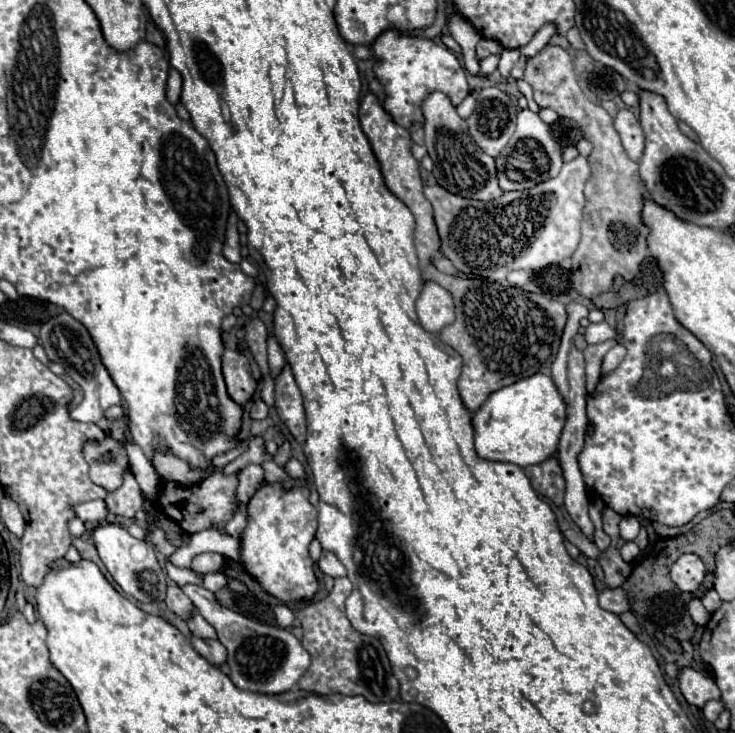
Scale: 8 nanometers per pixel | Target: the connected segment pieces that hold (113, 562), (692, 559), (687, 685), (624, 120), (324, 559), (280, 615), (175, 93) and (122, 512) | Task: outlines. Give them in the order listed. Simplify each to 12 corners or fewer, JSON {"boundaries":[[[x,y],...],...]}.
{"boundaries":[[[101,524],[91,538],[125,594],[165,598],[167,572],[149,542],[121,524]],[[683,554],[671,568],[681,592],[695,592],[703,582],[703,562]],[[693,668],[679,672],[687,704],[719,700],[717,684]],[[627,108],[619,110],[615,130],[633,162],[643,154],[643,130]],[[323,552],[317,566],[327,576],[345,576],[333,552]],[[275,606],[275,618],[281,628],[289,628],[293,612],[287,606]],[[171,68],[167,80],[167,100],[177,104],[181,98],[181,74]],[[125,472],[119,490],[105,498],[107,510],[121,518],[135,518],[143,508],[139,484]]]}

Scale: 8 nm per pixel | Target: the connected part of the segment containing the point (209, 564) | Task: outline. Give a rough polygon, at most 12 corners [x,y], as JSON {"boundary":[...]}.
{"boundary":[[199,554],[193,570],[201,574],[223,568],[221,554]]}

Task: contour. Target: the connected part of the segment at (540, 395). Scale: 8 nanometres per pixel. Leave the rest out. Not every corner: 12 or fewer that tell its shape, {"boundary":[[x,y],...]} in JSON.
{"boundary":[[547,374],[473,414],[483,460],[533,466],[557,452],[567,404]]}

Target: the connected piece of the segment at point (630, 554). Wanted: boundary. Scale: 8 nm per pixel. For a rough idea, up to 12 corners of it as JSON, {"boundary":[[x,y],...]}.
{"boundary":[[633,541],[626,542],[620,555],[626,562],[633,562],[640,549]]}

